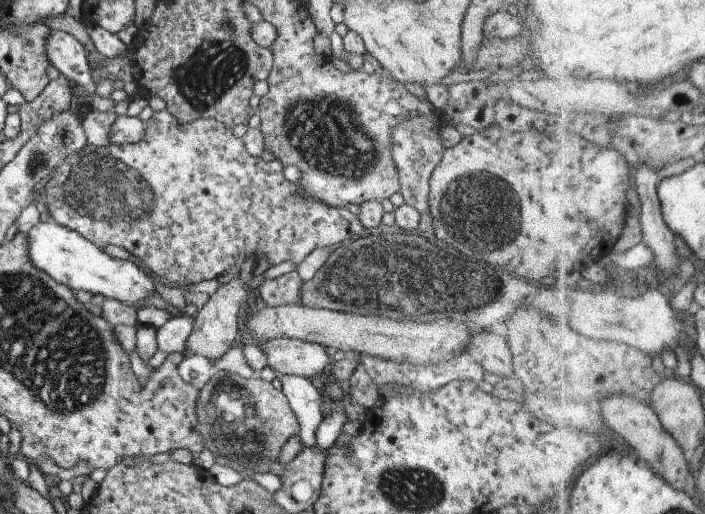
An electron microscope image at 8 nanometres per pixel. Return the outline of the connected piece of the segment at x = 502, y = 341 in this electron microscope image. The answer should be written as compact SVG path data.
M479 328L471 337L466 352L475 358L484 372L498 374L504 380L515 377L512 372L512 354L506 338L491 332L488 328Z

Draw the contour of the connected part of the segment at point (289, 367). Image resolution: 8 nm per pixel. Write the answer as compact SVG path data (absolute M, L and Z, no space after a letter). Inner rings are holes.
M282 337L265 342L262 346L267 366L280 374L310 378L314 374L320 374L330 360L331 351L326 347L300 339Z

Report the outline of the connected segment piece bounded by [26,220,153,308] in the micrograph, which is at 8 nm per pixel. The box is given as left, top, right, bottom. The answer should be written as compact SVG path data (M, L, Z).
M54 220L29 226L26 234L29 242L27 255L31 263L73 291L104 296L135 308L153 293L153 280L132 261L112 258L80 233L59 225Z

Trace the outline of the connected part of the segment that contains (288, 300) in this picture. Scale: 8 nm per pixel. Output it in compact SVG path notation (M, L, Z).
M296 270L274 280L260 279L257 284L260 287L263 304L268 307L279 307L300 302L303 282Z

